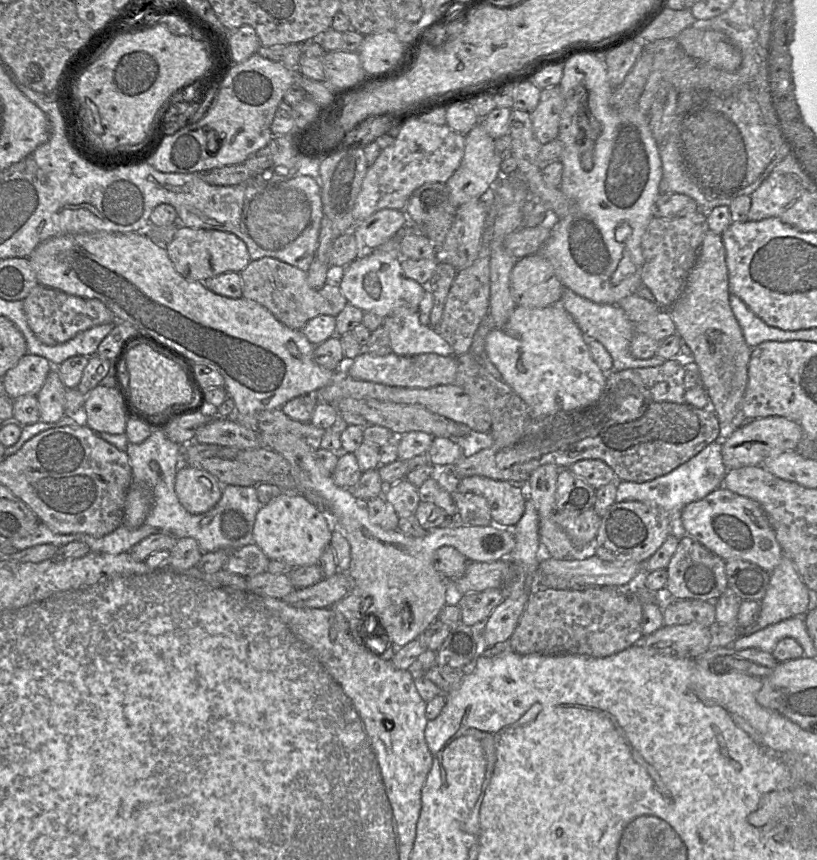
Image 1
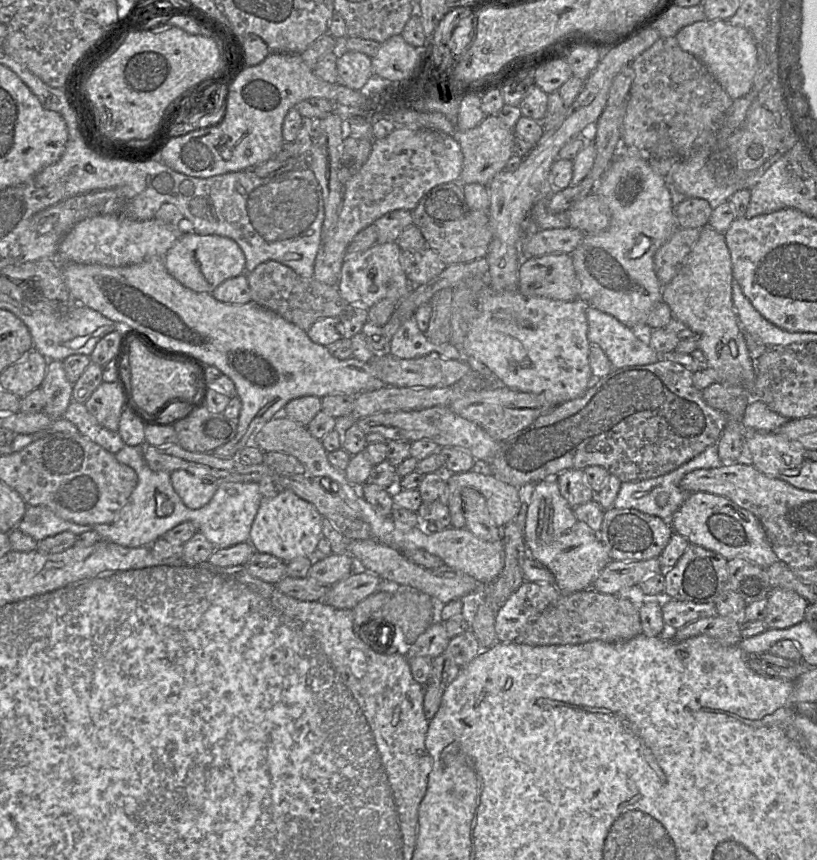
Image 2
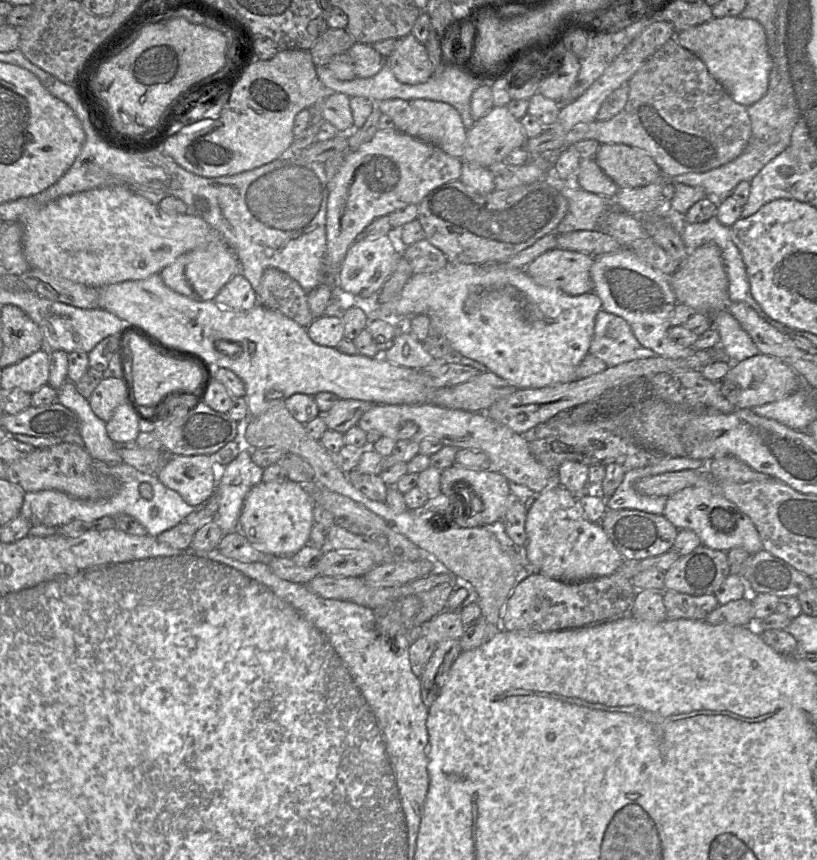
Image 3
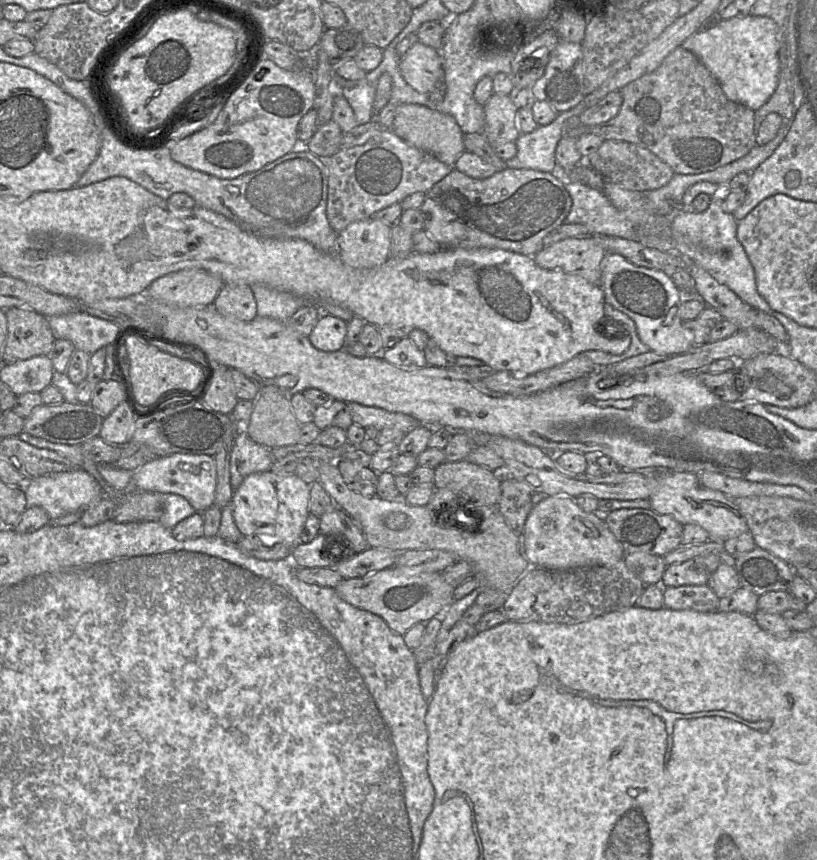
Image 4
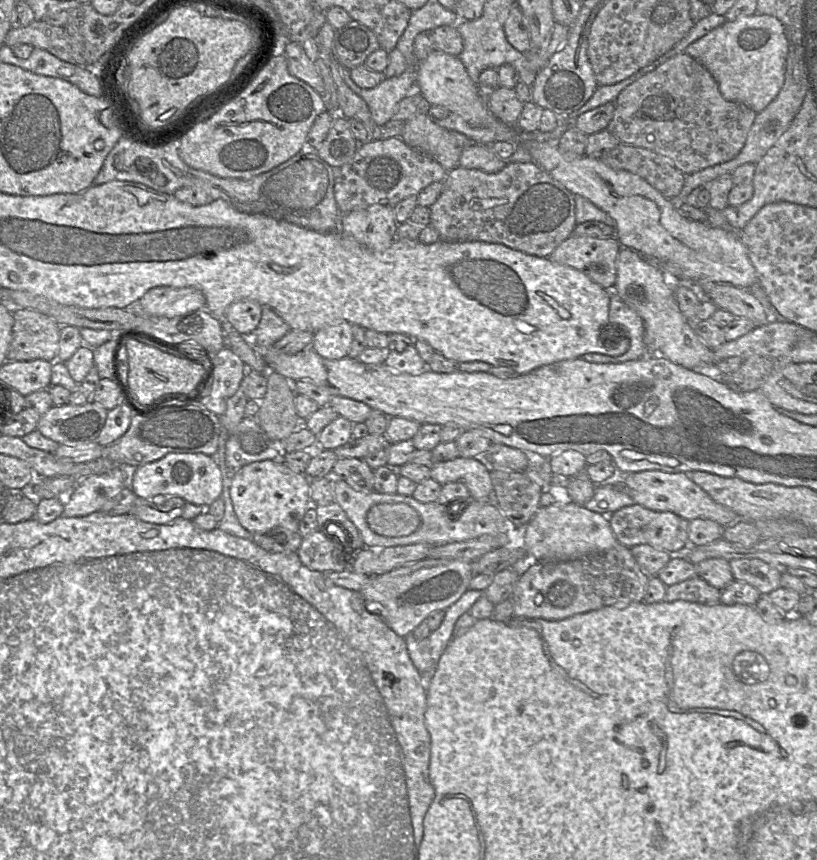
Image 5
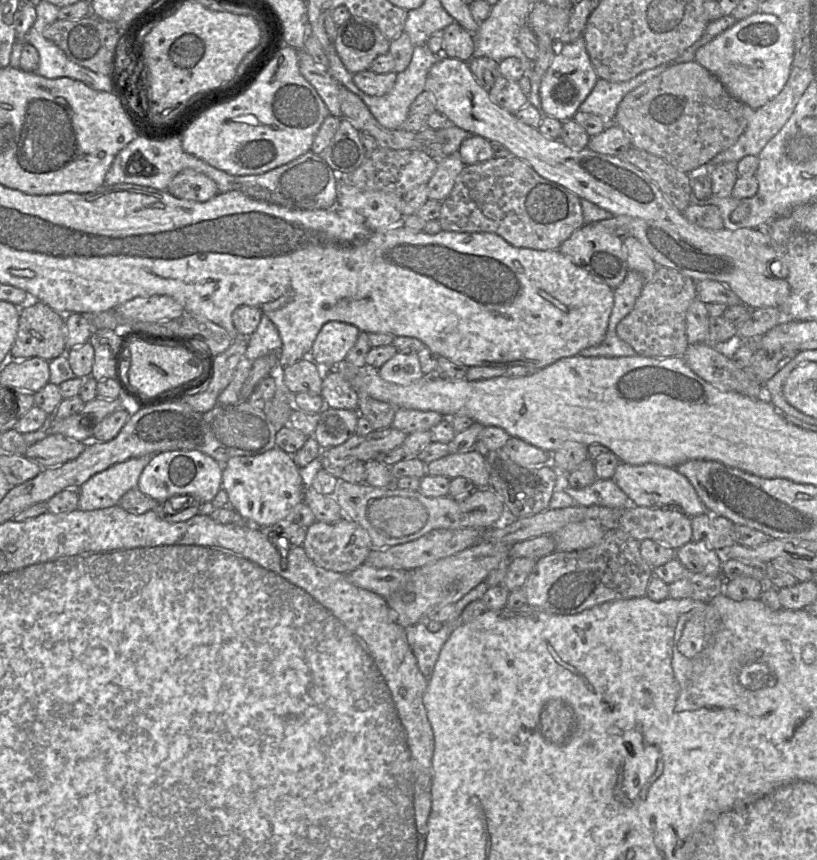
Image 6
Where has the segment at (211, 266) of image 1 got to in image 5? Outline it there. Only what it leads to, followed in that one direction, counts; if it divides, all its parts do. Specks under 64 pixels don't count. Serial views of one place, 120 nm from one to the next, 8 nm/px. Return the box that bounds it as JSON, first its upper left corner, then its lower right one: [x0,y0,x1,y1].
[139,286,206,318]

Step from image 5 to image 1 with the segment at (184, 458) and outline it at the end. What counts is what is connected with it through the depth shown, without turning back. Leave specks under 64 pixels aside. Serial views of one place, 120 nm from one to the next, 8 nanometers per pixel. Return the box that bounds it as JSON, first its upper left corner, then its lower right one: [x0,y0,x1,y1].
[175,465,223,514]

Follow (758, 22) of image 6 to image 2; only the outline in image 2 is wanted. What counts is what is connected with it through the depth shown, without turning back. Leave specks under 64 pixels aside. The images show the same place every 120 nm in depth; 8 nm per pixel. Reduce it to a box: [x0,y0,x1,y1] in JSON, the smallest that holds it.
[675,20,757,97]

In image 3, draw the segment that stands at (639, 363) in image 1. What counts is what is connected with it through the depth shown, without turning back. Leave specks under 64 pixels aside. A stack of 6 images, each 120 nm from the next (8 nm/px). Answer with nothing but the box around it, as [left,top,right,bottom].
[589,309,656,368]

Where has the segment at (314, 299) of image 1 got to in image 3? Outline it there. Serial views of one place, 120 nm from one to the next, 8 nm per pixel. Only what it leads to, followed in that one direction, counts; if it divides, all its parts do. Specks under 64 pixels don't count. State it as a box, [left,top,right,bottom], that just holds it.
[255,268,314,328]

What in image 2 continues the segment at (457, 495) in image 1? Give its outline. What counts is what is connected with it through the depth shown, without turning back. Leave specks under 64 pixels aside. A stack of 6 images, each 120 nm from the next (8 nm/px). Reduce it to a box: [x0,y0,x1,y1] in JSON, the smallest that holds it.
[462,487,502,542]

